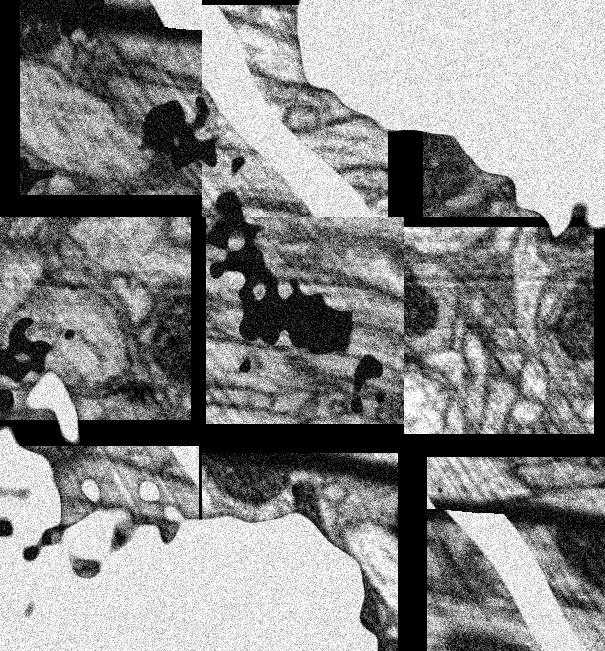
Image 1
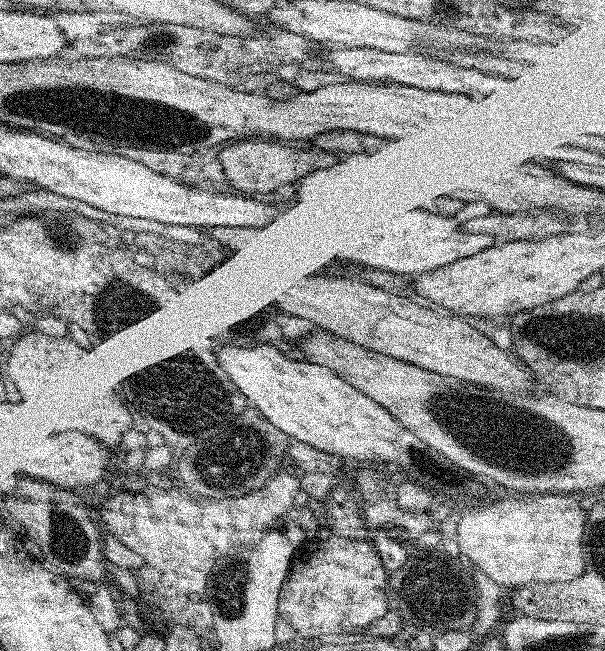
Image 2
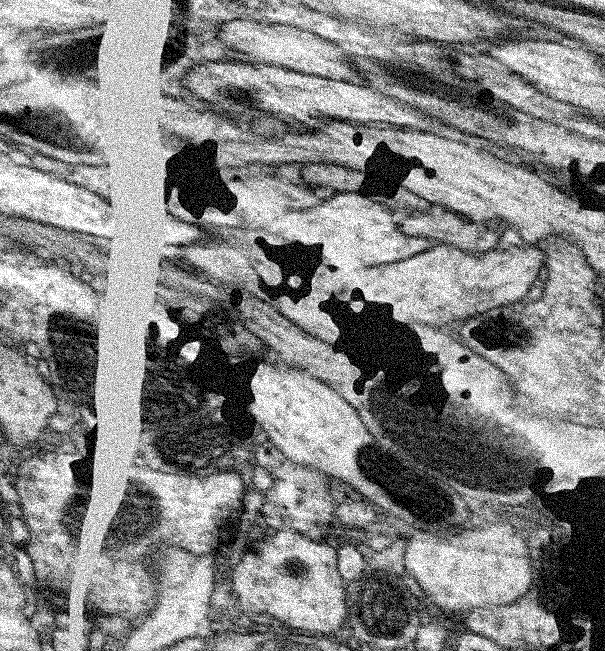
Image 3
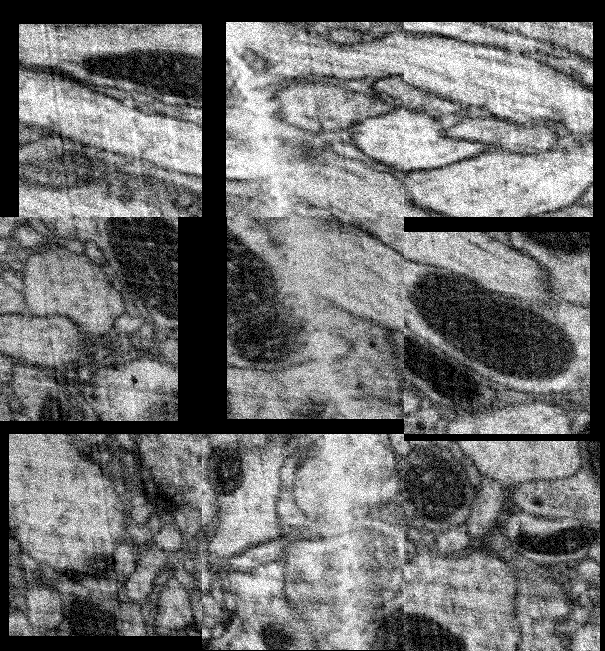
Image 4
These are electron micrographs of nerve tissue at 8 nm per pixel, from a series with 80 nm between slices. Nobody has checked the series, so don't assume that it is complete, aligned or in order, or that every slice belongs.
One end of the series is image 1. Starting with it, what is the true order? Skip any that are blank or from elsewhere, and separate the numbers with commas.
1, 2, 4, 3

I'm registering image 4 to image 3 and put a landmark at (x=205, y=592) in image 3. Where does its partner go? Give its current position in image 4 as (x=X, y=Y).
(x=274, y=502)

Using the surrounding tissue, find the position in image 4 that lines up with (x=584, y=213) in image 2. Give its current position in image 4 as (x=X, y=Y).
(x=586, y=119)

